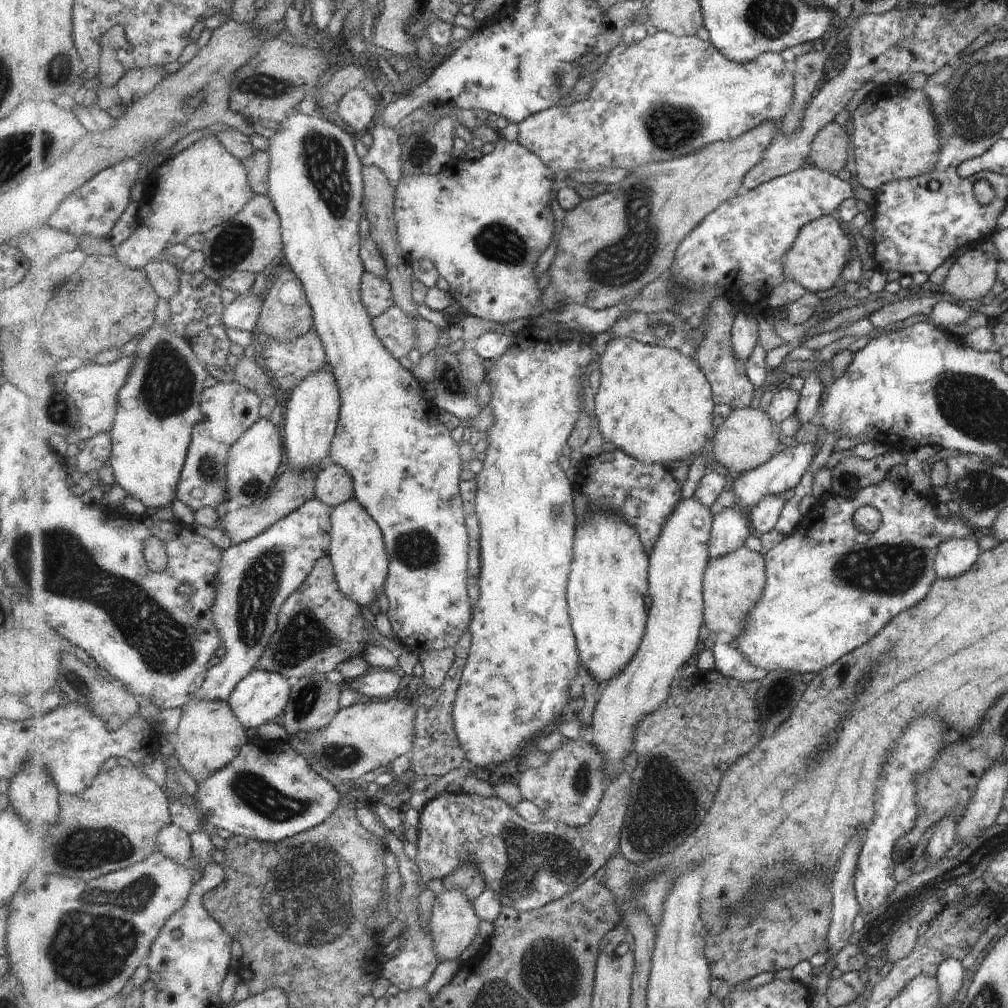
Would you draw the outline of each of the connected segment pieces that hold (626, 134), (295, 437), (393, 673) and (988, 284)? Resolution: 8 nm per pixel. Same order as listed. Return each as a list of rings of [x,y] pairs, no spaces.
[[[659,31],[657,34],[649,35],[641,42],[627,45],[621,42],[618,47],[615,47],[609,57],[603,62],[599,68],[599,72],[593,77],[593,86],[588,97],[584,101],[569,101],[567,103],[547,108],[539,114],[534,114],[529,118],[525,118],[523,122],[518,124],[517,140],[538,154],[547,166],[551,167],[558,176],[564,173],[569,173],[573,170],[601,170],[602,168],[619,167],[623,169],[630,168],[635,170],[638,167],[643,167],[651,161],[661,162],[670,161],[676,158],[681,158],[685,155],[697,153],[707,145],[713,145],[718,142],[734,141],[736,138],[742,137],[746,132],[757,128],[764,122],[773,121],[781,123],[792,111],[794,106],[795,79],[792,72],[791,64],[783,60],[783,56],[779,53],[765,53],[762,57],[756,58],[748,63],[736,63],[730,58],[727,58],[711,40],[701,40],[699,36],[684,36],[678,37],[667,31]]]
[[[323,367],[309,373],[293,390],[283,415],[286,438],[287,467],[319,470],[330,463],[330,448],[334,441],[342,410],[338,380],[332,367]]]
[[[370,669],[359,677],[357,691],[369,698],[392,698],[404,685],[406,678],[397,669]]]
[[[972,246],[950,264],[943,284],[937,291],[951,296],[958,304],[978,300],[991,290],[997,263],[993,254]]]

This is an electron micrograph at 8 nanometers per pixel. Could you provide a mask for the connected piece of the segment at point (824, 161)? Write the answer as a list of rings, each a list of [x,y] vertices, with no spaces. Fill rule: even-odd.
[[[834,121],[827,123],[818,132],[810,154],[810,163],[831,174],[845,166],[847,158],[847,134]]]

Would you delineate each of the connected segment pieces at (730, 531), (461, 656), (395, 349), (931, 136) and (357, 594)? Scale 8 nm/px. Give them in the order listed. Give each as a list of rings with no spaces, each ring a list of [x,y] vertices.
[[[735,508],[724,509],[721,513],[715,515],[714,524],[712,525],[710,538],[710,558],[716,559],[745,546],[745,540],[751,536],[751,524],[749,516],[743,515]]]
[[[469,632],[461,637],[458,645],[454,647],[456,657],[447,680],[438,689],[426,691],[418,697],[418,711],[416,712],[416,739],[410,755],[410,768],[417,774],[418,779],[434,779],[449,774],[451,770],[467,764],[466,754],[458,739],[454,725],[454,702],[468,663],[472,636]]]
[[[395,304],[381,317],[374,318],[374,327],[379,340],[395,355],[395,358],[409,356],[411,350],[417,349],[418,346],[418,322],[413,315],[410,315],[403,307]]]
[[[887,84],[885,87],[875,89],[872,91],[865,89],[865,95],[852,104],[850,116],[847,124],[851,133],[851,146],[852,146],[852,160],[850,161],[850,169],[852,171],[852,178],[855,183],[860,185],[867,190],[877,190],[881,186],[885,185],[886,182],[894,180],[903,180],[918,177],[930,173],[935,166],[938,152],[939,152],[939,141],[938,141],[938,126],[934,114],[931,112],[930,102],[924,95],[924,92],[919,89],[909,89],[903,84]]]
[[[355,498],[336,506],[332,512],[332,558],[340,591],[361,608],[371,606],[381,594],[385,595],[390,576],[390,558],[382,527]]]

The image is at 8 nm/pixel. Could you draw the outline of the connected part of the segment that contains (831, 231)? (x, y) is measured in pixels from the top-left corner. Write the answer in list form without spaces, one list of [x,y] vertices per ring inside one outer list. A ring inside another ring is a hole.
[[[823,215],[820,219],[802,228],[794,248],[786,254],[784,265],[786,277],[803,286],[807,292],[816,293],[820,290],[829,290],[833,284],[837,284],[835,280],[839,278],[839,274],[842,274],[842,270],[847,265],[849,248],[851,248],[849,240],[845,238],[837,220],[831,215]]]

